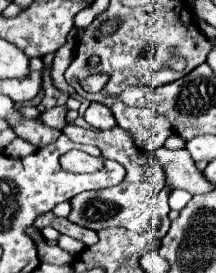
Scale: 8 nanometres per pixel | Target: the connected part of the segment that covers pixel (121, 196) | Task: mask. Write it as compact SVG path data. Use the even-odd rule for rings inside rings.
M66 126L62 130L70 140L78 142L78 144L94 144L102 150L102 156L106 158L114 158L118 160L124 168L126 168L126 176L124 180L114 186L114 188L104 188L104 190L90 190L90 192L82 192L78 196L74 196L70 200L72 204L72 212L70 212L70 220L78 226L90 228L90 230L102 230L102 228L110 228L110 226L126 226L126 222L130 222L132 218L140 216L144 210L148 210L150 204L156 202L156 196L160 194L160 190L166 186L164 180L164 172L158 164L158 160L152 154L146 154L138 148L134 148L134 140L130 140L130 134L122 128L110 128L110 130L84 130L78 126Z

